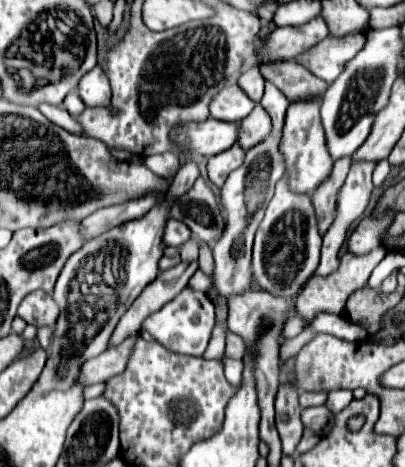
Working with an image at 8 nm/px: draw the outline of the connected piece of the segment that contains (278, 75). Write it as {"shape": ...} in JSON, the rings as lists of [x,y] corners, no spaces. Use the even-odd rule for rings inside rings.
{"shape":[[[281,60],[275,64],[257,64],[263,72],[263,78],[275,84],[289,100],[301,100],[311,96],[321,96],[327,88],[327,82],[319,80],[297,60]]]}

